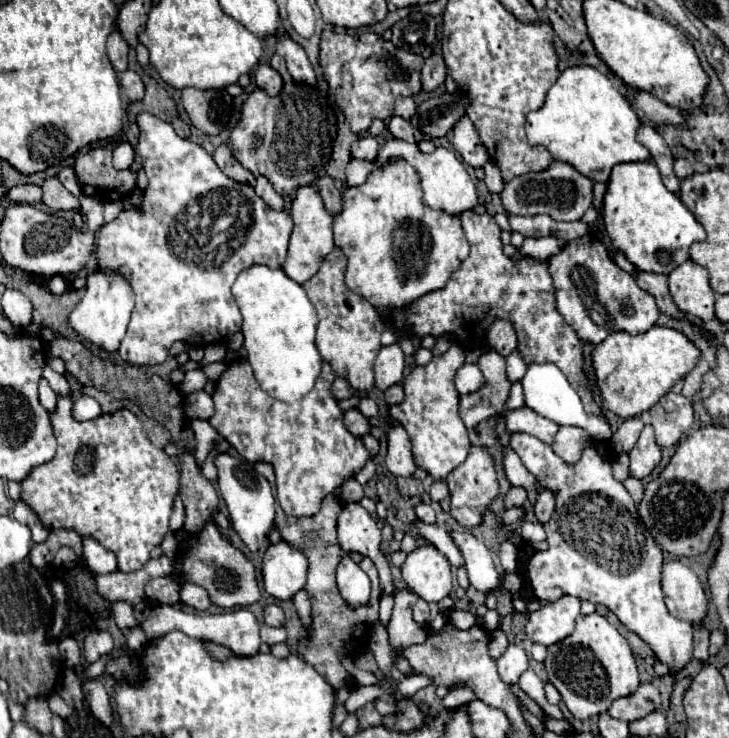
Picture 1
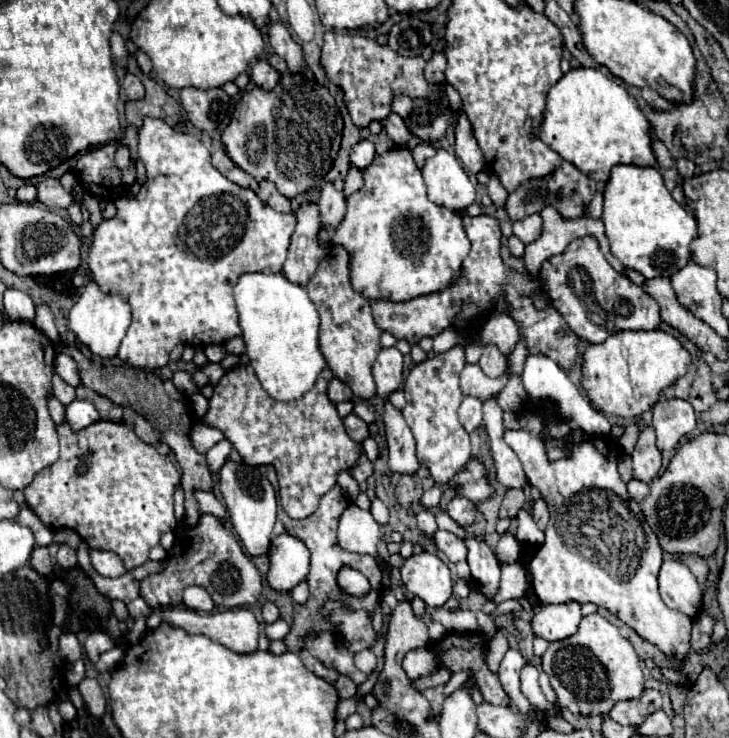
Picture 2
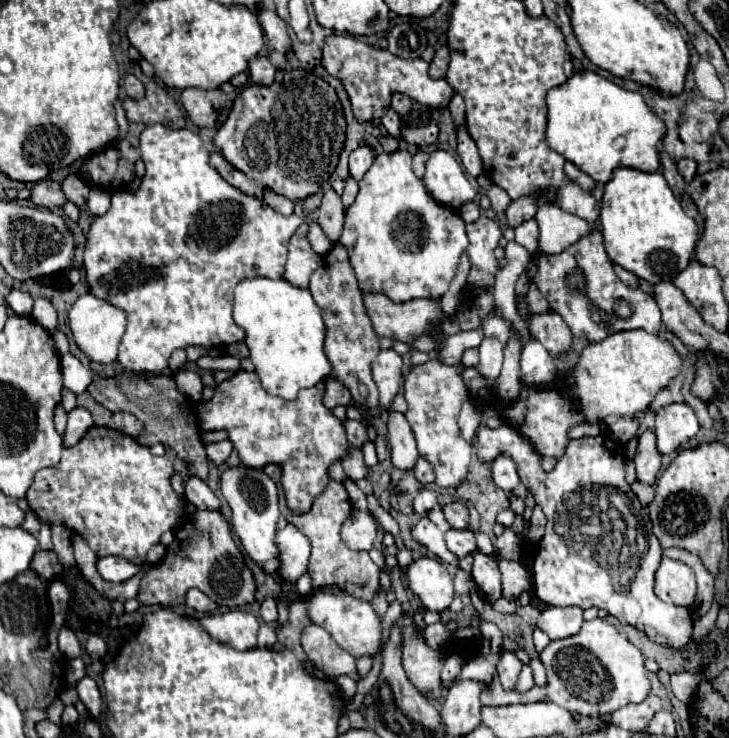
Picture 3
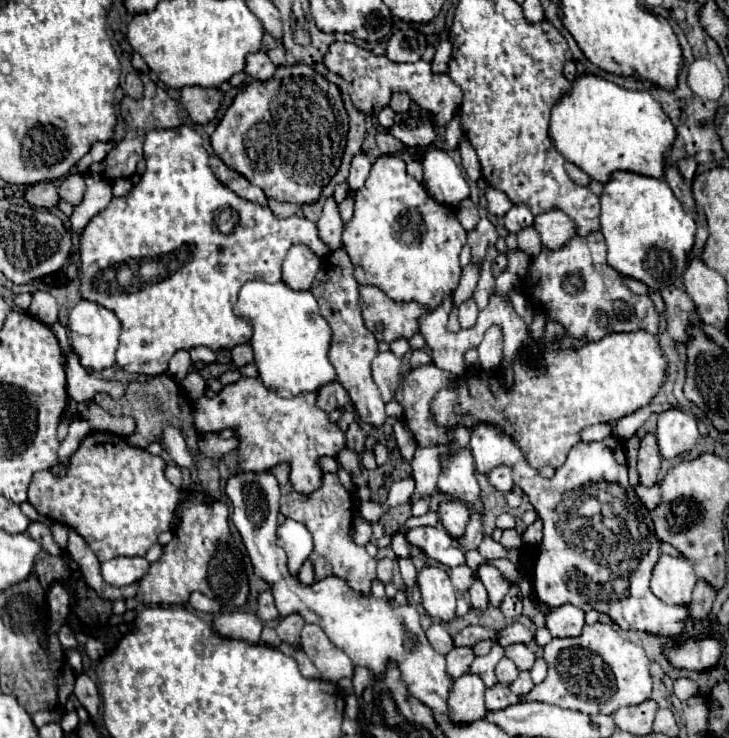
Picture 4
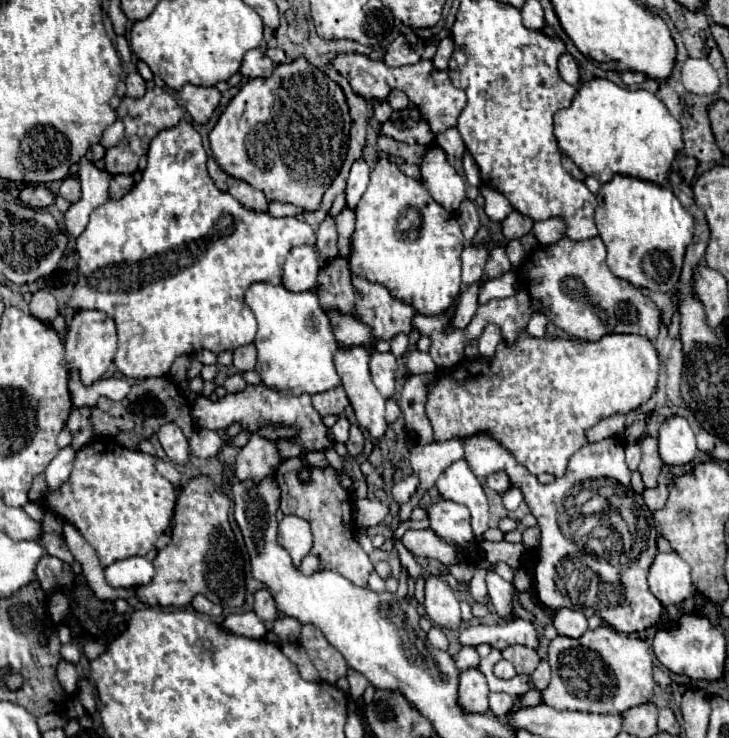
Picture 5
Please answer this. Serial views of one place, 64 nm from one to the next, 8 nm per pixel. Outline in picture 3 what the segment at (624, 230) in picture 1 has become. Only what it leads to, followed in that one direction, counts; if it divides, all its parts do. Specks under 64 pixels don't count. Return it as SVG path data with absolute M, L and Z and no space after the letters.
M616 168L612 180L606 182L600 224L610 260L650 284L674 280L692 260L698 240L694 218L686 216L664 176L636 168Z

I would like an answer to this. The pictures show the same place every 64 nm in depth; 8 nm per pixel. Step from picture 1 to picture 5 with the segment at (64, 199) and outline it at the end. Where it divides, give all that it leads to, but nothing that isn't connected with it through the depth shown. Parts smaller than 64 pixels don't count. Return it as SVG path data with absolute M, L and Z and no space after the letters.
M30 184L20 192L20 200L30 208L48 208L54 204L54 194L46 184Z

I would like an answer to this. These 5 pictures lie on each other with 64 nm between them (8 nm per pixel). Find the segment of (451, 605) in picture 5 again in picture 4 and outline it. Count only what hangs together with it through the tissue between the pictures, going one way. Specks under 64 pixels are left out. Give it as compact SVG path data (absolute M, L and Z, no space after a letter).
M424 564L416 576L416 586L422 594L422 606L436 620L452 620L456 616L456 592L444 568Z

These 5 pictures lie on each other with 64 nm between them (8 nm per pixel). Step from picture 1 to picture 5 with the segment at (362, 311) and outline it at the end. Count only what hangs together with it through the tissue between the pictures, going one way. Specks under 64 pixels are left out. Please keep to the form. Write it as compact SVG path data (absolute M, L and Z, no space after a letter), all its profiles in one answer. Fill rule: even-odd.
M342 256L332 258L330 262L326 262L320 268L316 294L318 294L320 306L326 314L332 310L338 310L340 314L358 318L356 308L354 308L356 292L354 292L350 276L352 276L352 272L350 272L348 260ZM338 346L336 354L334 354L334 366L336 366L338 376L342 380L342 386L350 398L350 404L356 412L358 424L362 428L366 428L374 438L382 438L388 424L384 418L384 398L378 392L378 388L374 386L374 382L370 378L370 370L368 370L368 362L370 362L372 352L374 352L372 346L352 346L352 348L340 348Z

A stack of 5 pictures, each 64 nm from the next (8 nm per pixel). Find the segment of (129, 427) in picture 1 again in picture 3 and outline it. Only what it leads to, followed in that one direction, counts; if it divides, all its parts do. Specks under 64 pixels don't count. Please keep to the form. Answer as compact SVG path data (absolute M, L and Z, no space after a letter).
M92 426L76 446L62 448L62 460L58 466L36 472L34 482L26 492L26 500L44 524L60 524L76 532L88 542L96 556L116 554L134 564L144 564L148 550L158 544L164 532L174 530L180 518L182 502L172 490L172 476L174 466L168 458L154 456L148 446L140 444L128 434L112 428Z

